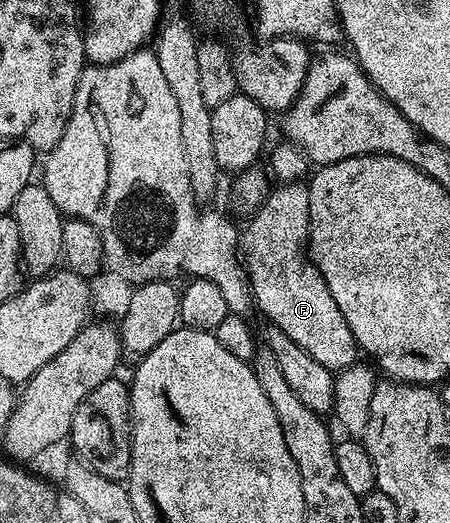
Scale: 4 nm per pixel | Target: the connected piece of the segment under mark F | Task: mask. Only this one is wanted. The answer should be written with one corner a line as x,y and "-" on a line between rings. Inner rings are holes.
305,181
284,182
267,193
262,205
253,211
254,219
244,226
244,273
250,283
250,292
254,295
257,313
267,318
270,326
280,328
288,340
300,344
316,364
324,364
331,372
347,370
359,361
358,342
352,336
352,328
348,328
348,320
344,320
344,312
332,300
332,292
328,292
328,284
324,284
313,261
308,257
310,248
310,188

